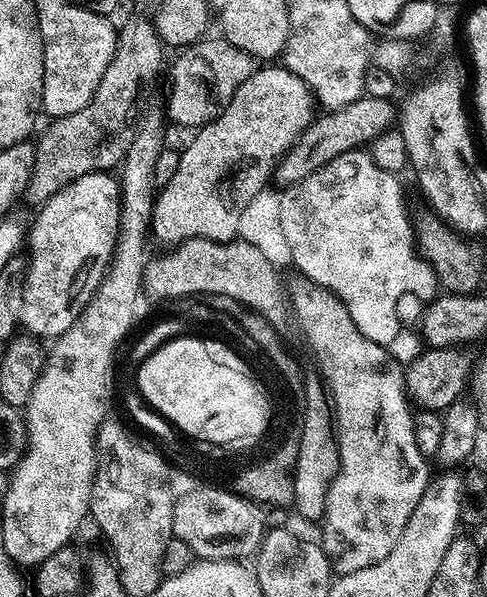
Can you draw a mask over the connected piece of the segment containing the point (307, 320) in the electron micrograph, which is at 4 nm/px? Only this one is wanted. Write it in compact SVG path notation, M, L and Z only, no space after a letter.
M297 276L293 283L288 283L287 298L291 303L292 317L293 314L297 317L297 322L301 325L302 332L305 333L305 342L309 345L309 350L313 353L313 358L317 361L318 368L321 369L322 376L320 375L320 377L327 387L327 394L331 399L335 415L339 468L333 482L329 485L329 491L325 494L325 516L323 519L325 527L321 530L319 542L320 545L325 547L325 554L329 558L329 565L334 575L340 576L351 572L359 572L359 568L371 568L375 564L379 564L379 560L383 560L389 555L391 548L395 548L399 536L403 536L403 528L407 528L407 520L411 516L411 512L415 512L415 504L419 504L419 500L424 496L427 487L429 487L431 481L431 473L429 474L430 463L419 452L419 444L415 444L413 414L411 413L411 403L405 393L405 372L402 363L397 363L389 355L390 351L386 347L375 344L375 340L367 340L367 336L363 336L363 332L359 332L359 328L355 326L355 320L351 320L351 312L347 312L345 305L331 291L325 290L324 287L317 286L316 283L310 282L304 276Z

